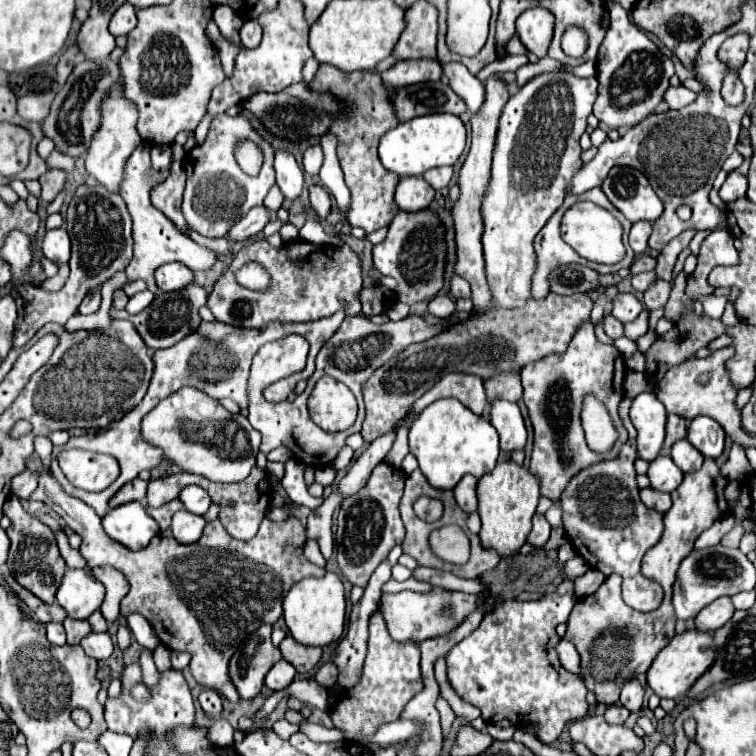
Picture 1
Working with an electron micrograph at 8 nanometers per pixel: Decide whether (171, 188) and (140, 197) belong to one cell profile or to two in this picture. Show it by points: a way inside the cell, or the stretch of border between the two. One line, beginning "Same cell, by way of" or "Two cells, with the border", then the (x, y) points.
Two cells, with the border (171, 168), (170, 176), (162, 184), (157, 184), (151, 190), (150, 199), (152, 205), (162, 211), (166, 217), (169, 217), (170, 221), (178, 228)

